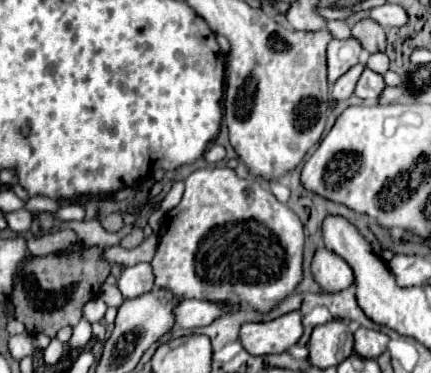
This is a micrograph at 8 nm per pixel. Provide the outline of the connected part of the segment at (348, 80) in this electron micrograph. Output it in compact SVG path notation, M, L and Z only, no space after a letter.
M359 63L359 65L355 65L355 67L351 67L343 77L339 77L337 81L335 81L335 85L333 85L333 91L331 91L331 97L335 99L335 101L343 101L343 99L349 99L351 95L353 95L353 89L355 89L355 83L357 83L357 79L359 79L359 75L361 75L361 71L365 69L365 65L363 63Z

